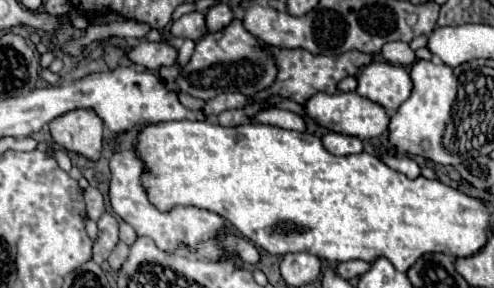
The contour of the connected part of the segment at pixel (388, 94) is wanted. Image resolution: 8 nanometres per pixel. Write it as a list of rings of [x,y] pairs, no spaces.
[[[373,61],[359,73],[355,93],[379,103],[383,109],[387,109],[389,115],[393,115],[411,95],[411,87],[413,85],[405,67]]]

